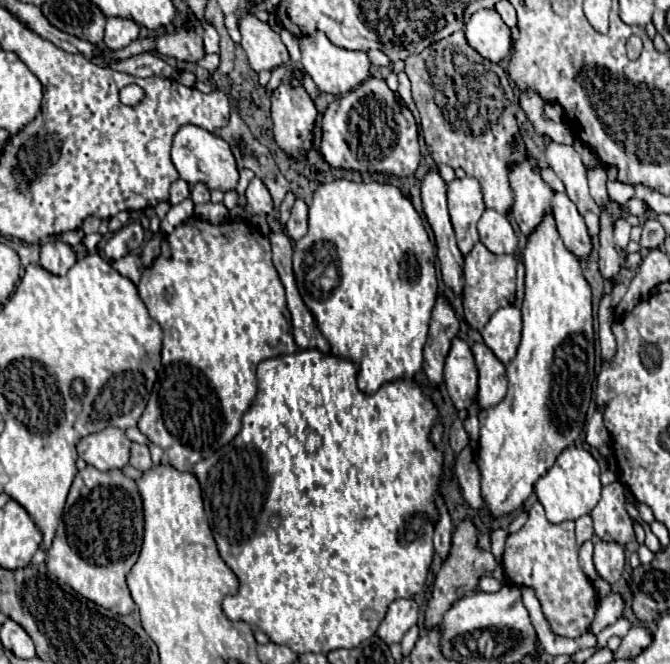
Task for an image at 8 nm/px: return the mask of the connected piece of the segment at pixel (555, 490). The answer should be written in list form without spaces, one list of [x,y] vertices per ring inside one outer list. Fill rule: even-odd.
[[[566,447],[558,455],[556,463],[546,471],[546,475],[542,475],[538,479],[538,483],[534,485],[534,491],[538,495],[538,501],[544,505],[546,519],[550,523],[576,521],[578,517],[588,515],[596,507],[596,503],[600,501],[600,491],[602,491],[600,465],[588,449]]]

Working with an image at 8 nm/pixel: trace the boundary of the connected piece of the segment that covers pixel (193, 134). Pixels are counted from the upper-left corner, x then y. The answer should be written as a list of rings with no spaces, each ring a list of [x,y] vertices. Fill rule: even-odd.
[[[182,125],[172,141],[172,163],[188,185],[196,185],[200,181],[208,183],[210,189],[234,189],[238,183],[238,169],[236,161],[232,159],[232,151],[224,139],[212,135],[210,131],[198,125]]]

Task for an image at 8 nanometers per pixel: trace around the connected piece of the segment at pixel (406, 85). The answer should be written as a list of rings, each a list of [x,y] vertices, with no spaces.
[[[401,71],[400,73],[398,73],[397,76],[399,81],[398,93],[400,94],[402,99],[405,101],[407,107],[412,111],[412,114],[414,115],[414,118],[416,119],[418,134],[420,135],[422,132],[421,120],[420,120],[419,112],[417,111],[415,103],[412,99],[410,81],[404,71]]]

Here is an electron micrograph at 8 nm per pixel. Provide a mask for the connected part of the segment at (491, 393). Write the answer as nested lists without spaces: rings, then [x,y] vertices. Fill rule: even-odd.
[[[474,343],[472,353],[478,367],[478,405],[486,409],[496,405],[506,395],[506,369],[486,343]]]

